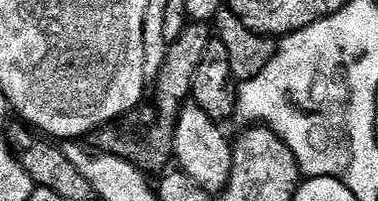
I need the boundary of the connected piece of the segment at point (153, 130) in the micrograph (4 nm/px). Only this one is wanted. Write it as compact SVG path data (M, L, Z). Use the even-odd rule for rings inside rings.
M194 23L185 26L179 41L169 48L169 55L161 74L155 80L157 86L157 115L150 117L146 123L125 123L129 121L114 121L92 132L92 146L103 153L111 153L115 157L123 157L131 161L141 171L146 173L161 173L170 166L173 153L173 124L177 121L179 108L190 98L195 69L199 69L199 61L203 61L203 53L207 53L207 45L215 38L208 23Z

